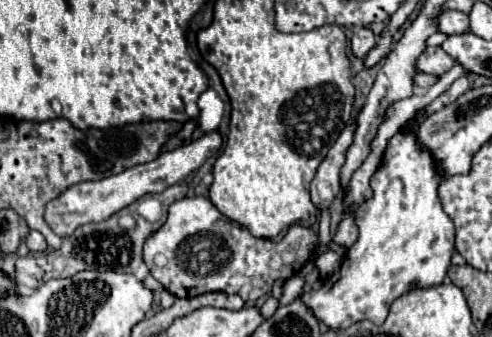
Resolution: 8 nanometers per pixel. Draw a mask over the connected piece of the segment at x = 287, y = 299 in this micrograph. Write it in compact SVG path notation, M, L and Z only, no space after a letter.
M294 275L292 279L288 279L284 283L284 291L282 291L280 299L278 299L278 305L282 307L282 305L290 305L292 301L296 301L300 297L300 293L302 293L302 287L304 287L304 277L302 275Z

